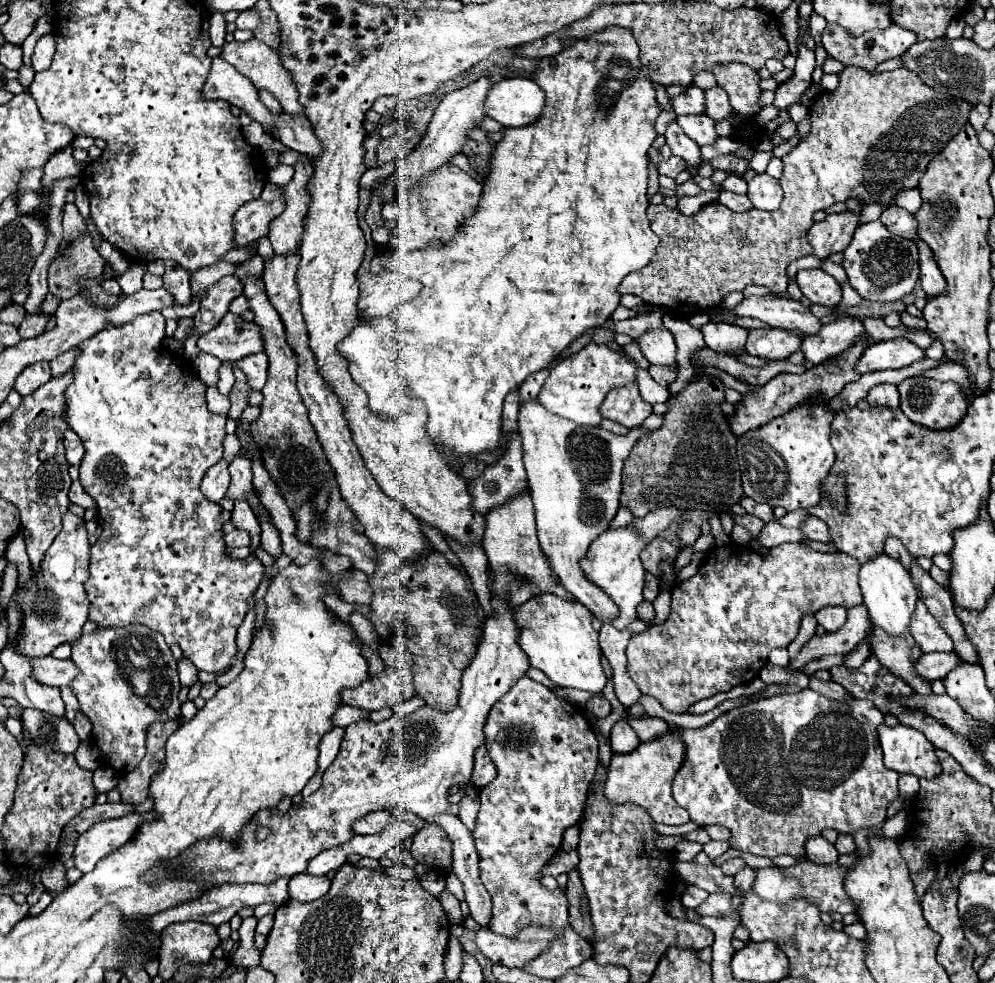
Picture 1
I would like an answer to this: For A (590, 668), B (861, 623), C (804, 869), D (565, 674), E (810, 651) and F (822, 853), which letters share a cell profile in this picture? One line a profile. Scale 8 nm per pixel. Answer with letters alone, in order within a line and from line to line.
A D
B E
C
F

